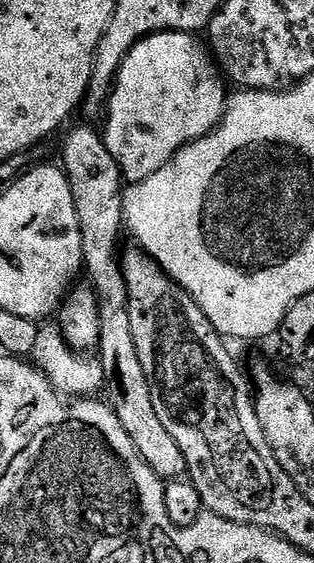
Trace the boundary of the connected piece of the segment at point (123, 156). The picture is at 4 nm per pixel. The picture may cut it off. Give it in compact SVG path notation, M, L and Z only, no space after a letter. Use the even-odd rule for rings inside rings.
M172 32L152 33L141 38L119 67L107 102L109 114L103 128L105 146L121 168L122 178L129 183L147 179L155 175L155 171L167 167L169 160L183 147L212 133L225 116L227 92L224 84L223 74L200 36Z

